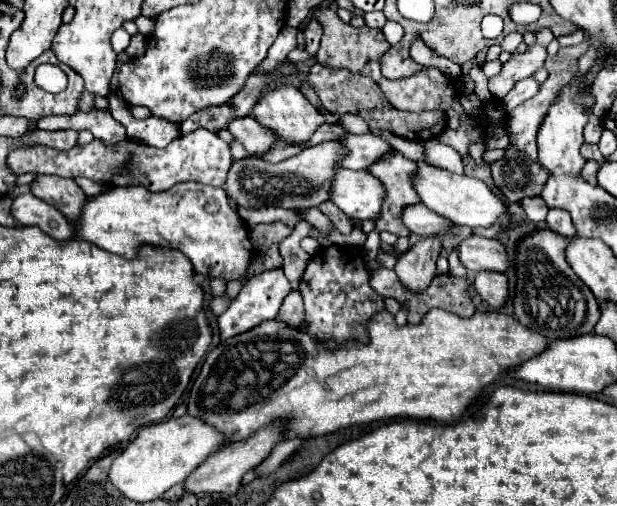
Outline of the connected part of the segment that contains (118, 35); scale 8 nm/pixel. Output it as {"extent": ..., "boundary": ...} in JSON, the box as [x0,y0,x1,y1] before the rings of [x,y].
{"extent":[111,28,130,52],"boundary":[[[118,28],[111,37],[111,44],[114,46],[114,52],[124,52],[130,42],[130,34],[124,28]]]}

